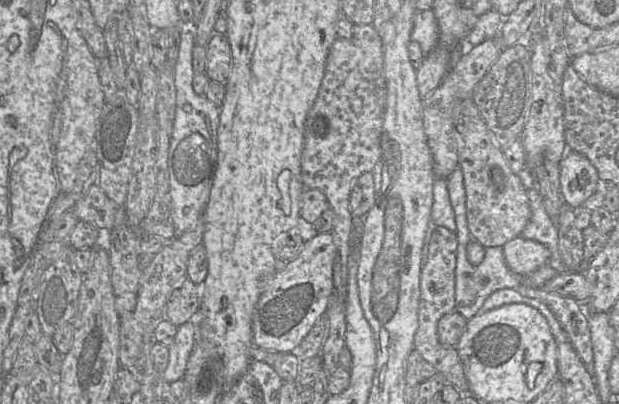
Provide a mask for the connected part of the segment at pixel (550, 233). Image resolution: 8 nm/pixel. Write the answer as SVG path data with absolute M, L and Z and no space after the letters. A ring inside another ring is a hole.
M537 188L527 189L527 195L528 195L528 199L529 199L531 214L530 214L530 218L529 218L528 223L526 224L526 226L523 229L521 235L519 235L519 236L523 236L523 237L525 237L527 239L530 239L530 240L535 240L535 241L540 242L541 244L545 245L551 253L548 264L550 266L553 266L554 269L558 273L559 272L579 272L579 271L583 271L586 268L586 266L587 266L587 264L589 263L590 260L586 260L585 263L583 264L583 266L577 271L568 271L567 268L564 266L564 264L562 262L562 259L561 259L561 256L560 256L559 248L558 248L558 226L557 226L557 222L554 221L552 218L550 218L550 216L547 214L547 212L544 208L544 205L543 205L542 197L541 197L538 189Z

